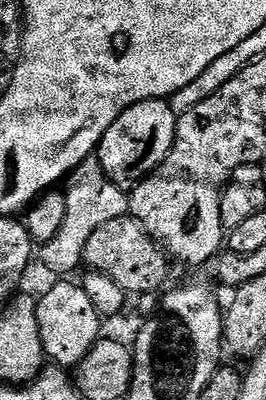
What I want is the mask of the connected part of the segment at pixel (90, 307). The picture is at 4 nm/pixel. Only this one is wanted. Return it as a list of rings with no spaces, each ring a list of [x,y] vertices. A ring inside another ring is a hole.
[[[72,279],[57,281],[60,281],[57,285],[52,285],[44,294],[39,294],[36,303],[38,331],[42,335],[45,358],[53,366],[72,371],[99,340],[102,318],[100,313],[94,310],[94,305],[87,298],[86,291],[81,284],[77,282],[75,284]]]

